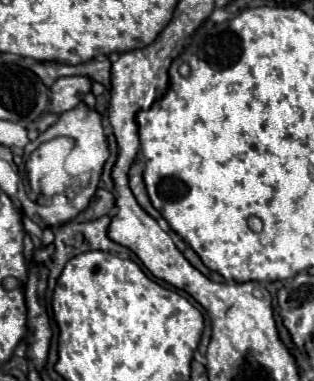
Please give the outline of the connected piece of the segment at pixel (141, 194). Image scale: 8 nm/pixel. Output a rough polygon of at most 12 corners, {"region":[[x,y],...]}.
{"region":[[133,163],[129,187],[137,203],[155,219],[161,213],[151,205],[145,183],[143,165]]}

